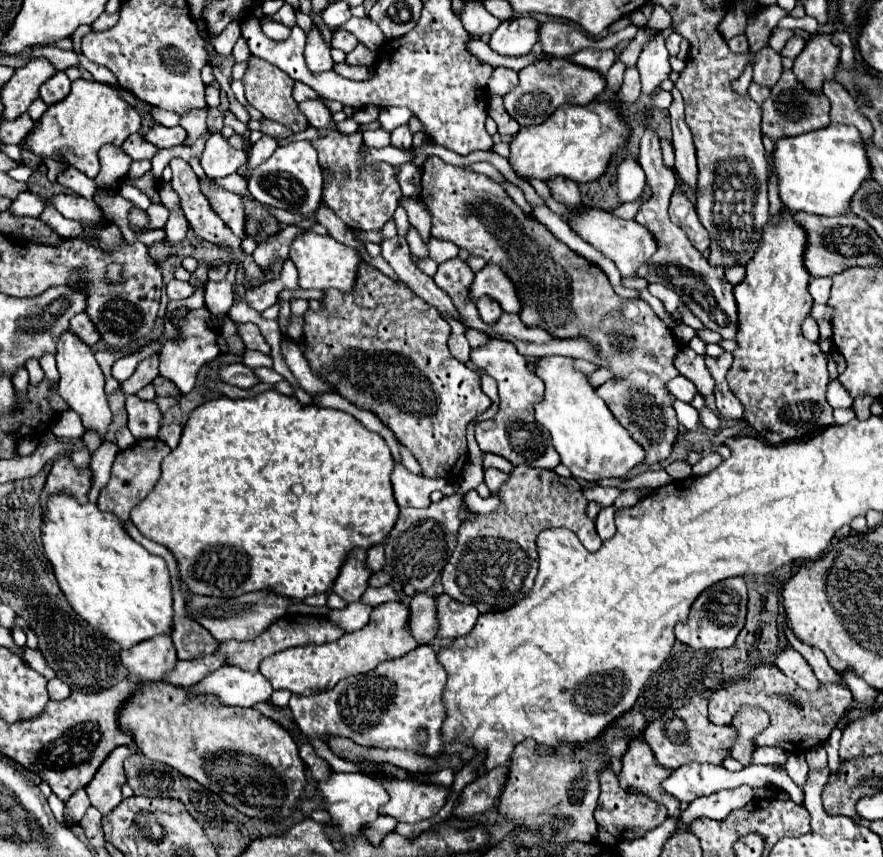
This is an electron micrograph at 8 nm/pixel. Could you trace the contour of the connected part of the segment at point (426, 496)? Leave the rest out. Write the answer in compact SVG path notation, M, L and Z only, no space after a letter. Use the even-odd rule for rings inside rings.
M394 462L392 470L392 488L394 488L394 498L400 508L412 506L412 508L426 508L430 506L430 494L438 488L448 488L452 486L448 480L442 478L424 478L408 472L402 464Z

